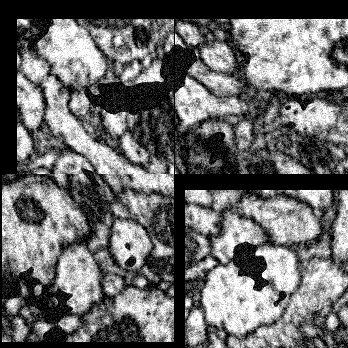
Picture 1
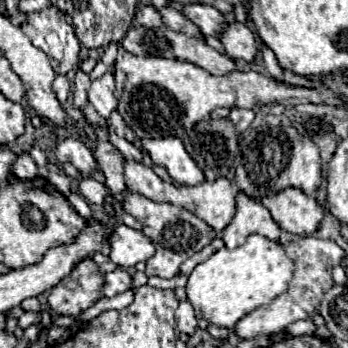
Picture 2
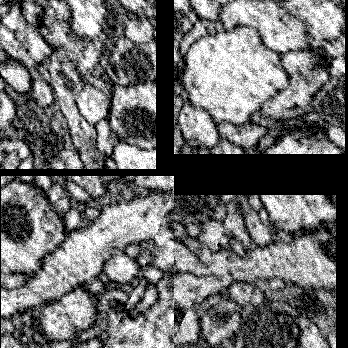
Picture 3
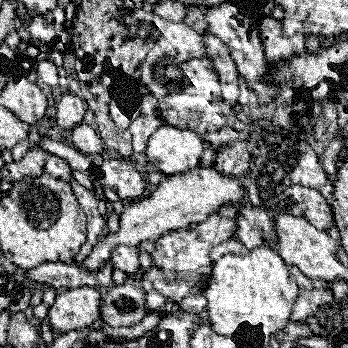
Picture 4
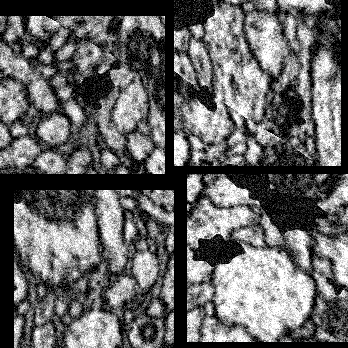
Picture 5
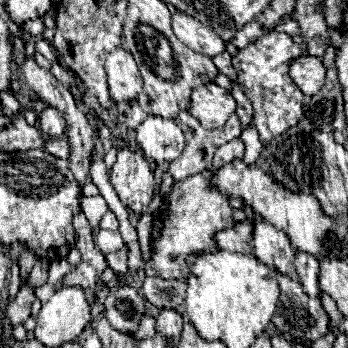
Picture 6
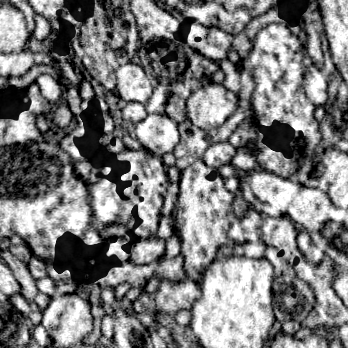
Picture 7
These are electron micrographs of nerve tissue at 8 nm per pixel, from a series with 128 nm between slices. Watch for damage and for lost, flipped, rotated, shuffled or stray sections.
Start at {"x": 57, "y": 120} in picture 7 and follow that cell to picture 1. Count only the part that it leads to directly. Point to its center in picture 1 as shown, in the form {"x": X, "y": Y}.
{"x": 79, "y": 103}

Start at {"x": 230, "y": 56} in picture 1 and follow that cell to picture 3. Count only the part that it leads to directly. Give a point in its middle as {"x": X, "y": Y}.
{"x": 261, "y": 235}

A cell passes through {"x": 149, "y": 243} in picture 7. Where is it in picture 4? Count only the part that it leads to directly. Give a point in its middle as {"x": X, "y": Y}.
{"x": 64, "y": 275}

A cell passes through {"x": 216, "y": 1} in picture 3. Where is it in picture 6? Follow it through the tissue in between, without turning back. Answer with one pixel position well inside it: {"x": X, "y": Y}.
{"x": 271, "y": 248}

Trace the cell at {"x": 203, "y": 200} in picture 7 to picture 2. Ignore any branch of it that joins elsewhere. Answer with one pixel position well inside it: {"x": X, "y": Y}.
{"x": 179, "y": 236}

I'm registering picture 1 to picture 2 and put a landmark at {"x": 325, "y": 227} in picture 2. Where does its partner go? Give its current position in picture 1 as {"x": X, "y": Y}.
{"x": 342, "y": 249}

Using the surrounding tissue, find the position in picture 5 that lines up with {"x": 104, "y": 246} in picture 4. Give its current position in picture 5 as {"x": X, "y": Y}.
{"x": 128, "y": 257}

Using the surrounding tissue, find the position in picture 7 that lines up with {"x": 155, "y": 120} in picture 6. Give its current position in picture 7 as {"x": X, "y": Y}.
{"x": 151, "y": 120}

